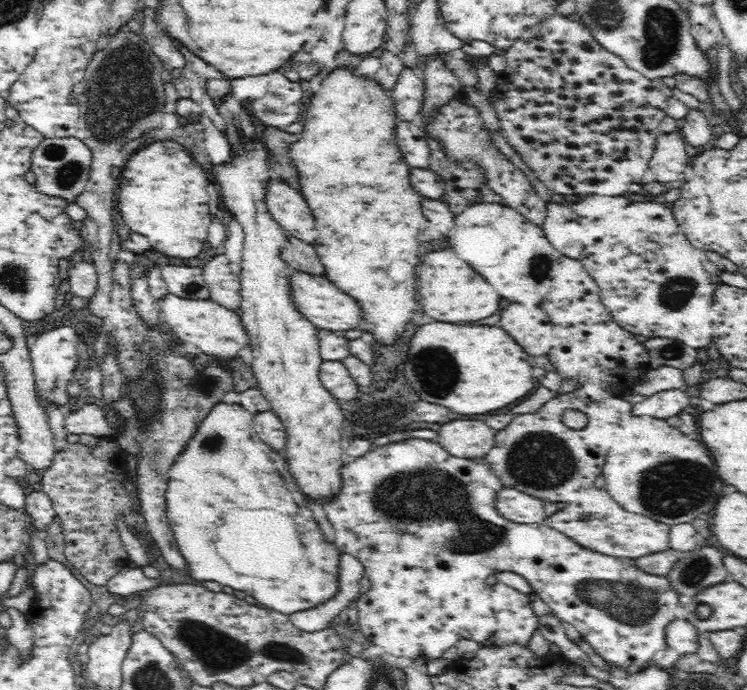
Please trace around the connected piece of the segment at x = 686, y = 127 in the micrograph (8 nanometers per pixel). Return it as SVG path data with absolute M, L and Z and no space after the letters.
M687 107L679 120L678 132L687 144L698 148L715 138L708 118L702 110Z

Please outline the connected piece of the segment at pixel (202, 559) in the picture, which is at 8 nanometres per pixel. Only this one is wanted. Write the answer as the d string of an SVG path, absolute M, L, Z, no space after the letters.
M220 400L212 403L207 412L204 413L202 420L196 422L194 430L187 438L186 444L182 446L182 450L174 456L174 460L167 464L170 468L170 476L168 476L168 468L166 468L166 490L163 492L164 502L166 502L167 523L171 528L174 544L178 546L182 560L184 560L184 568L182 570L176 568L176 574L188 576L192 580L214 580L222 586L242 590L242 592L253 596L261 606L280 611L286 615L294 609L307 607L331 595L335 589L335 574L337 573L335 562L338 560L340 551L330 542L326 542L326 539L320 534L316 523L310 517L310 506L303 502L298 489L294 488L294 484L291 483L290 477L286 473L284 459L279 452L274 451L256 437L256 432L252 429L252 416L252 413L239 404L228 404Z

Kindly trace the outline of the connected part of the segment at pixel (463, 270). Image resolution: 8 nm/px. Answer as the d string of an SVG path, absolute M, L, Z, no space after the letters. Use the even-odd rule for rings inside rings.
M448 248L432 250L420 258L420 266L416 272L416 290L420 296L422 312L428 318L442 322L474 322L484 318L496 310L498 296L490 290L490 286L478 278L462 260L458 260Z

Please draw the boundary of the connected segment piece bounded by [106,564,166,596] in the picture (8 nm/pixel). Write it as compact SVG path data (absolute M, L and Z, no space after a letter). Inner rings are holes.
M127 564L106 579L106 587L113 594L128 596L128 593L148 591L151 587L161 585L164 580L166 576L145 576L141 567Z

